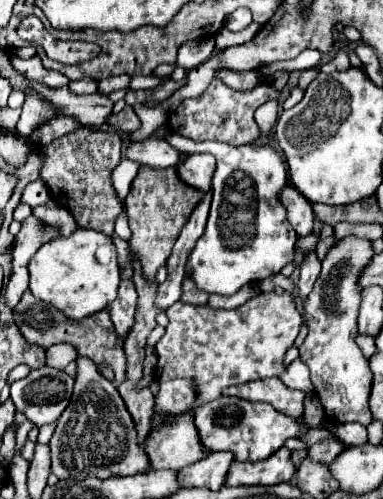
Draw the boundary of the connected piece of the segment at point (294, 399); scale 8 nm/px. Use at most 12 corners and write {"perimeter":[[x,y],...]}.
{"perimeter":[[280,379],[228,387],[224,395],[268,401],[292,417],[304,415],[304,391]]}

